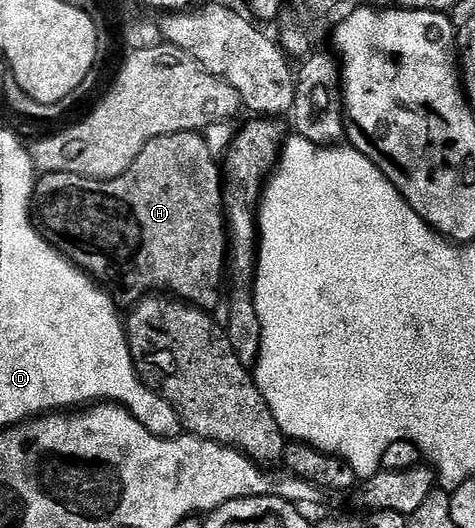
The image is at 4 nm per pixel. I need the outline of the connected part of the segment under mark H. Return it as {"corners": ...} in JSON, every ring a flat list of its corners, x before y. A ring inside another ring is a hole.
{"corners":[[174,133,173,135,161,135,157,139,153,139,149,143,145,143,145,151,141,151,141,155,137,155,137,159,129,167,129,171,125,171,120,177,114,177,108,181,94,181,88,177,78,177,77,175,69,175,68,173,44,173,36,180,35,194,31,197,31,220,36,229,39,230,39,234,45,238,45,240,56,249,58,253,62,253,64,257,71,260,74,265,78,265,88,277,94,279,98,284,106,287,120,302,131,301,130,303,138,303,145,297,152,295,170,295,178,300,186,301,188,305,196,305,199,309,205,309,208,311,215,311,215,308,219,305,219,288,223,285,223,273,225,277,225,266,229,261,229,230,225,224,225,218,223,216,223,175,221,172,220,162,217,160,212,151,209,151,209,146,206,142,204,134,198,133]]}

